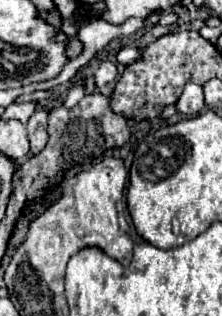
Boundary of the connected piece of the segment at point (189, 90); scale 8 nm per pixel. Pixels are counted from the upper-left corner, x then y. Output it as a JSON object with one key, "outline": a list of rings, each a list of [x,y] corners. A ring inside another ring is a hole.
{"outline":[[[188,82],[184,92],[182,92],[182,96],[176,102],[176,108],[184,116],[196,116],[196,114],[200,114],[206,108],[202,86],[194,84],[194,82]]]}

